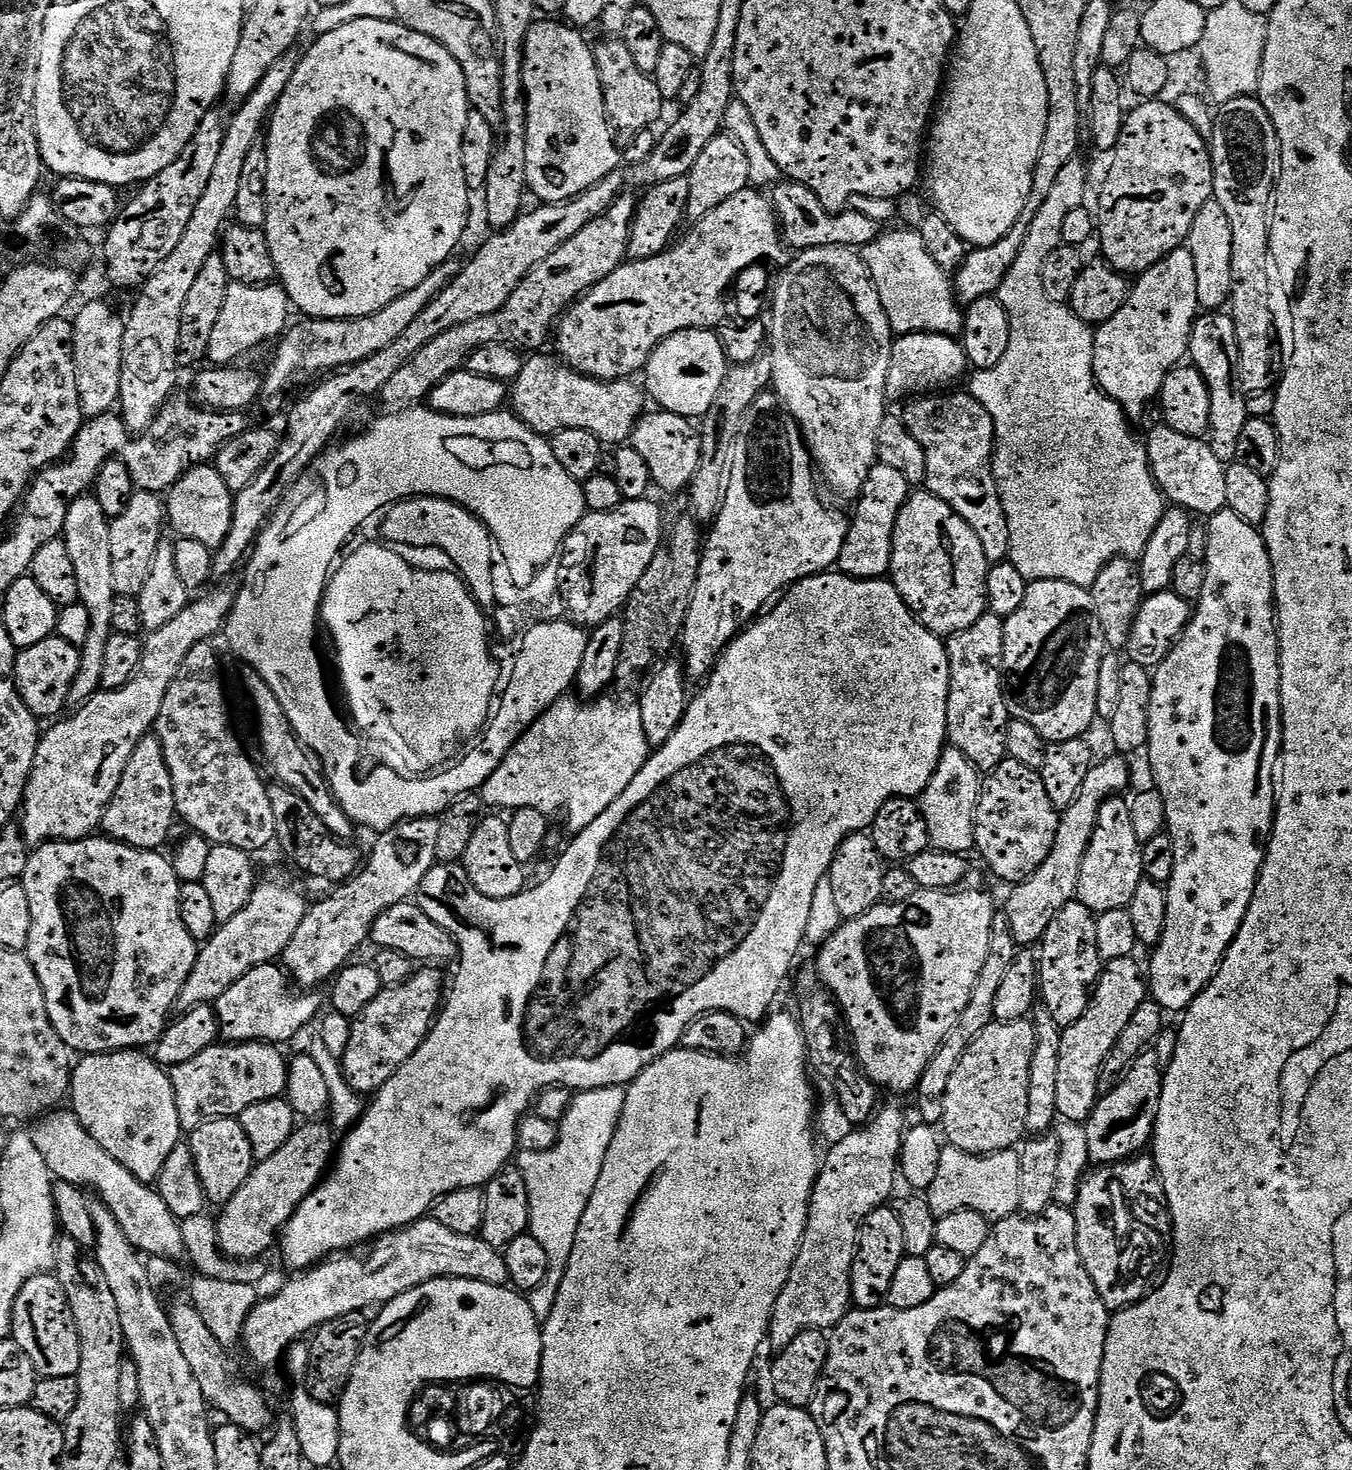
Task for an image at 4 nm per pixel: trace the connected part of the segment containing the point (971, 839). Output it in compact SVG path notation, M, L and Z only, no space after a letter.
M948 746L928 788L920 793L918 803L924 815L928 843L937 852L959 852L968 854L976 842L976 811L980 805L980 785L982 773L962 754L962 750Z

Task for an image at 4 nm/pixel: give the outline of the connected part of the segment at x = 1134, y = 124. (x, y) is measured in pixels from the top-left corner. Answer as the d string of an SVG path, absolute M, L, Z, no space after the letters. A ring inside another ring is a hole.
M1160 98L1145 99L1143 102L1137 103L1136 109L1127 113L1123 122L1123 128L1120 132L1120 140L1117 142L1112 156L1112 169L1108 172L1108 177L1104 180L1104 193L1100 196L1100 212L1098 208L1098 241L1100 240L1100 248L1104 251L1103 259L1116 272L1125 274L1142 274L1146 270L1150 270L1160 260L1165 258L1175 250L1181 247L1187 241L1194 226L1194 218L1198 217L1198 212L1213 199L1214 189L1218 184L1218 176L1214 171L1214 152L1208 149L1209 141L1202 133L1199 133L1194 126L1183 117L1176 104L1164 104Z

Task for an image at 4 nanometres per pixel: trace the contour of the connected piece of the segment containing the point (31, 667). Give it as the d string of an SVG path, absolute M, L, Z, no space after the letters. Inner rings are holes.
M58 635L47 636L38 646L22 648L16 654L16 689L22 702L38 718L59 717L63 708L69 707L68 699L74 680L80 670L80 648L66 642Z

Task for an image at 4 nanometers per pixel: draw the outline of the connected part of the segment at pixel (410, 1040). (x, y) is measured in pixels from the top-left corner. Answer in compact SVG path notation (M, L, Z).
M424 966L413 971L412 976L404 984L393 988L381 987L378 998L374 998L374 1002L370 1002L370 1006L366 1006L366 1010L361 1016L351 1021L350 1044L346 1047L342 1065L344 1077L355 1092L375 1094L382 1086L386 1086L386 1082L390 1082L390 1078L394 1078L396 1071L416 1053L418 1046L422 1046L422 1042L432 1031L433 1023L442 1008L442 997L446 992L444 976L440 972L443 971L439 967Z

